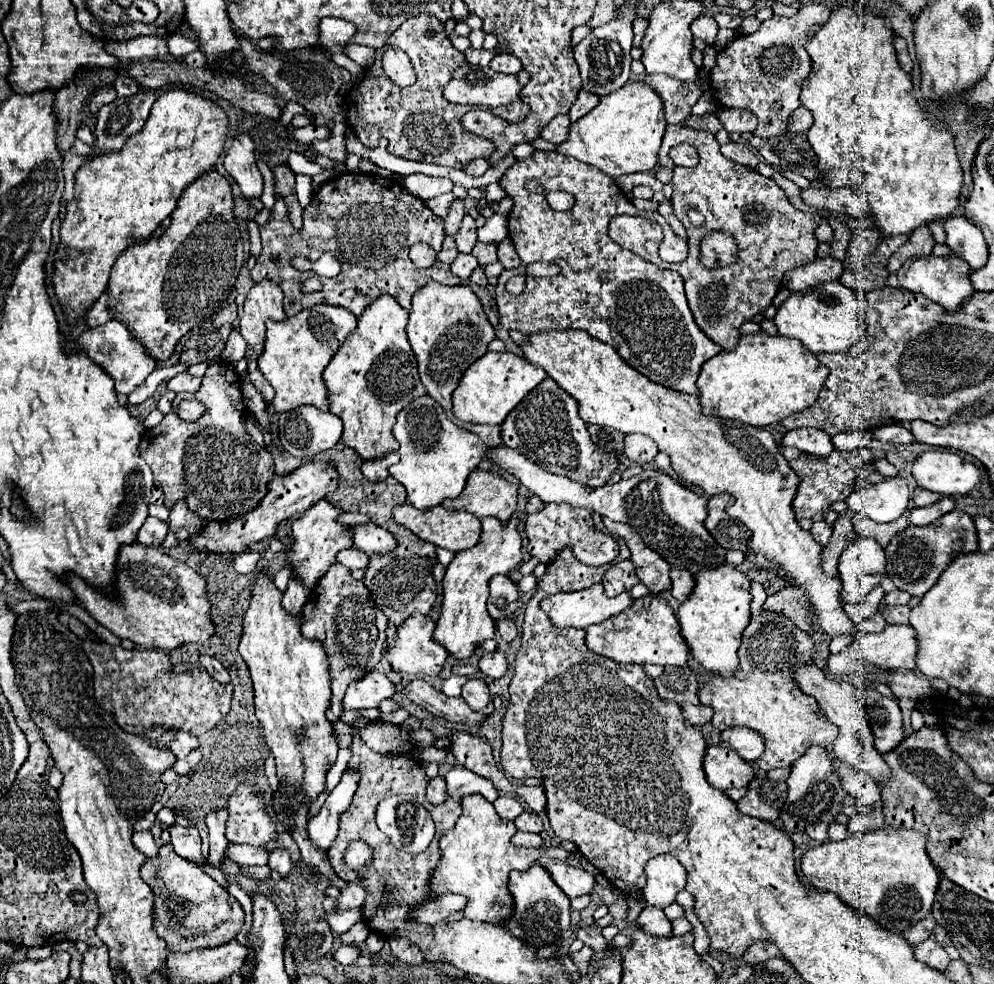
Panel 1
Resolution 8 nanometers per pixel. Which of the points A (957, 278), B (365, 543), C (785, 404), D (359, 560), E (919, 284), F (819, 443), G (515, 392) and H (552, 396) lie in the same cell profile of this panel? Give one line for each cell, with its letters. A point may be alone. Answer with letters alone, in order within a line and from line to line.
A E
B
C
D
F
G
H

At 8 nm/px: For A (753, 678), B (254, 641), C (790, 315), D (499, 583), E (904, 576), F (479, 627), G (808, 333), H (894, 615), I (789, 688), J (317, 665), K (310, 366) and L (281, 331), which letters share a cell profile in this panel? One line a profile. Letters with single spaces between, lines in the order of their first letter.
A I
B J
C G
D
E
F
H
K L

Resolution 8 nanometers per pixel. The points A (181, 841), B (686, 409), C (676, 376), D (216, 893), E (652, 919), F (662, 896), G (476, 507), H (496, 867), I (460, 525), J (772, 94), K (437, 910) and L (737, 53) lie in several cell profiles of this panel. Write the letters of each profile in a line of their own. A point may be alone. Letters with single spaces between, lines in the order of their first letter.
A
B
C
D
E
F
G
H
I
J L
K

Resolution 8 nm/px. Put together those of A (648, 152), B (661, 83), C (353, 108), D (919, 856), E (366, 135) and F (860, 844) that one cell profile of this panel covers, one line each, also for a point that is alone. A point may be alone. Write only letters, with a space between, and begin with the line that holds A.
A
B
C E
D F

